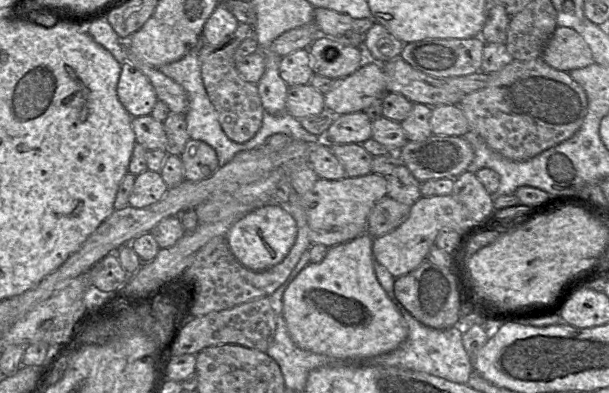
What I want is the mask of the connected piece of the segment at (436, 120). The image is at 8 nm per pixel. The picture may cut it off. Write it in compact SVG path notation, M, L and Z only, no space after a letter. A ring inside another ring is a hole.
M457 105L432 107L430 126L433 135L464 136L471 130L467 118Z

